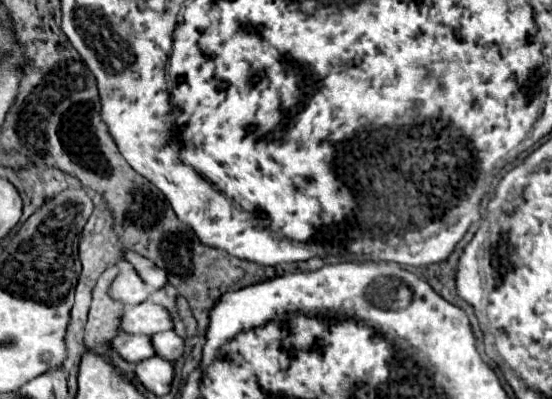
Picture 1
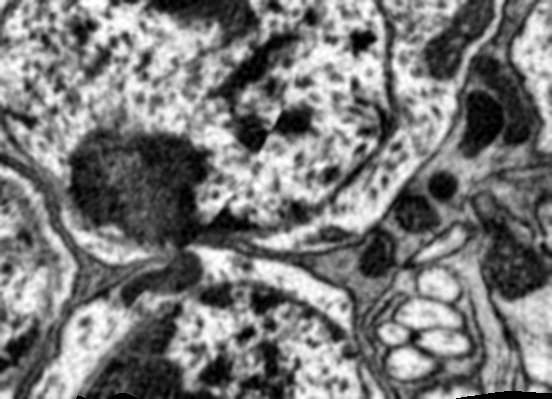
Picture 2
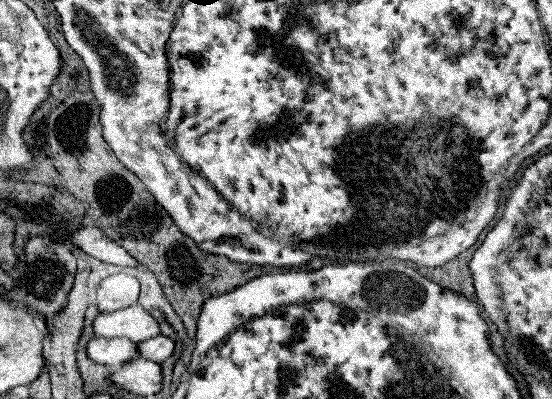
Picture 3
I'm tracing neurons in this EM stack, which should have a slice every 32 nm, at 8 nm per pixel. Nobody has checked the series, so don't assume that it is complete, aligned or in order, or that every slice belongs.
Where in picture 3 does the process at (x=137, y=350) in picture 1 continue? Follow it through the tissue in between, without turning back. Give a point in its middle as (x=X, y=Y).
(x=111, y=353)

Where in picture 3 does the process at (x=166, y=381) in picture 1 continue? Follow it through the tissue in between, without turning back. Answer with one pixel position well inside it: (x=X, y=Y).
(x=141, y=377)

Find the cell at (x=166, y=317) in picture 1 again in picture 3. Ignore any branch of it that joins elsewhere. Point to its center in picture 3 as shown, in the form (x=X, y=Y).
(x=134, y=323)

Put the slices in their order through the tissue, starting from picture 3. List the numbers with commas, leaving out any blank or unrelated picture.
3, 2, 1

